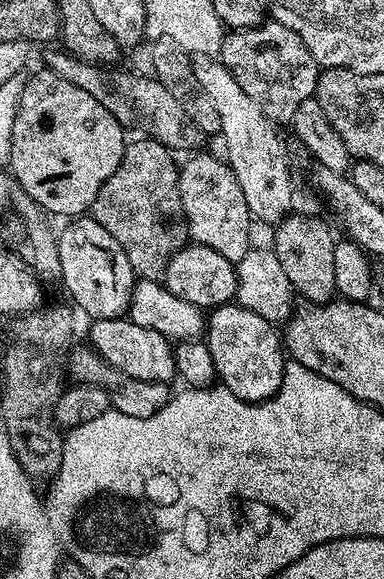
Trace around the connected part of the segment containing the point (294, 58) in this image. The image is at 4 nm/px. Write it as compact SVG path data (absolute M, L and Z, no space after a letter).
M273 19L263 20L251 29L235 29L222 39L220 60L234 76L236 83L264 111L268 120L281 123L293 122L296 110L304 99L315 96L318 88L320 66L304 47L300 35Z

